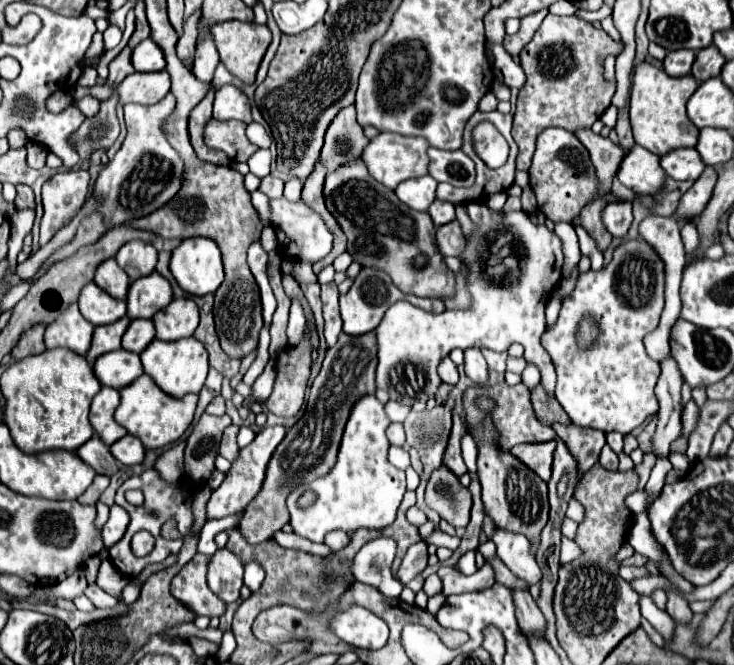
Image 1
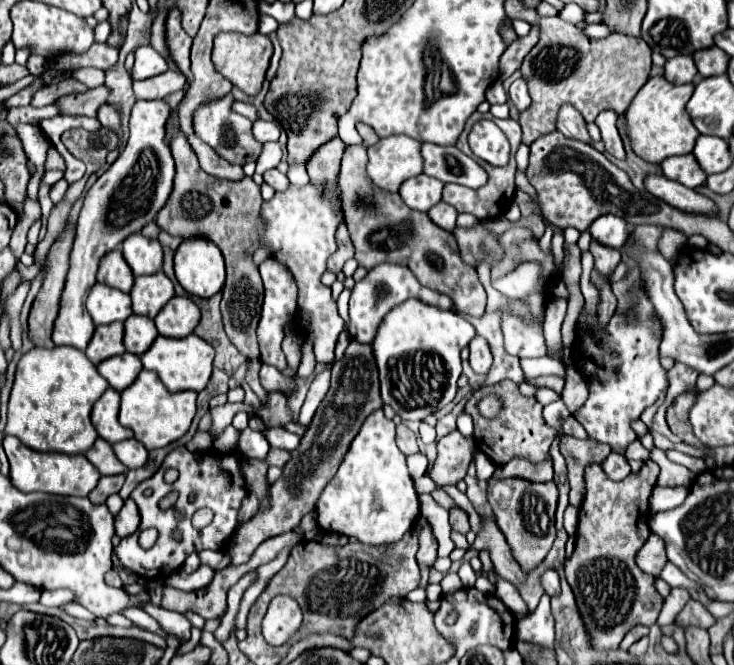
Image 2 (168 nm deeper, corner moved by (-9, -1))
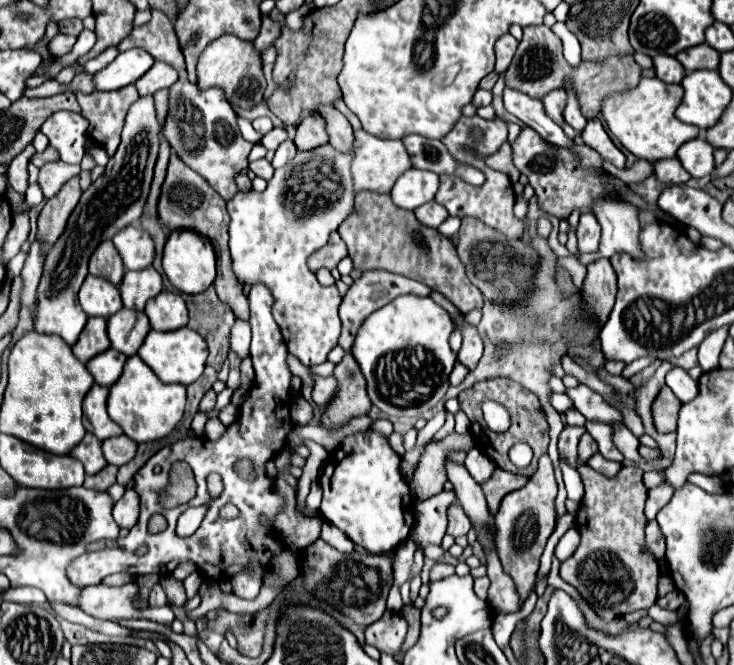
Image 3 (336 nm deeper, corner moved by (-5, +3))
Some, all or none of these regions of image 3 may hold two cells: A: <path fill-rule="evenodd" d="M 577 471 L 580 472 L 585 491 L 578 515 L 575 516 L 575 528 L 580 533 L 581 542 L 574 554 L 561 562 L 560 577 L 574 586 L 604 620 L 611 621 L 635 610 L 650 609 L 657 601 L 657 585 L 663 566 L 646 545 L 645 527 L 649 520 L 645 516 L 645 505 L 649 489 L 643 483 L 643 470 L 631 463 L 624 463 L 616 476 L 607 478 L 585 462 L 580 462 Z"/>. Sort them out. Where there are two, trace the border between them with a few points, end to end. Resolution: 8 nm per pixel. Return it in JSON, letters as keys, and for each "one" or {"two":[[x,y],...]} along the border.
{"A":"one"}

